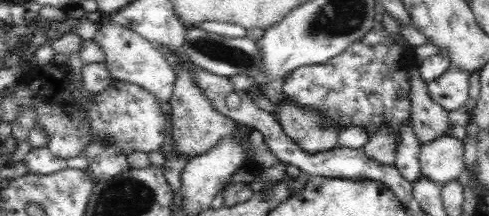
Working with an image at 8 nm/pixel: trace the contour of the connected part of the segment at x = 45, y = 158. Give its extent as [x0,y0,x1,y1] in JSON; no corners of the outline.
[19,147,87,176]

